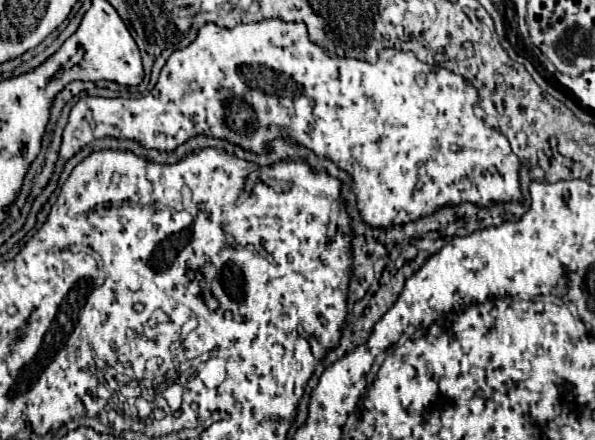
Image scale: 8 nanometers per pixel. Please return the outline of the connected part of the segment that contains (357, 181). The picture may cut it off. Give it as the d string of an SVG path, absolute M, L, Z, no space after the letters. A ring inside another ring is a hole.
M279 17L259 23L239 23L233 29L205 23L191 45L171 53L149 95L139 99L85 97L75 103L62 134L55 175L35 201L27 225L35 225L35 217L55 191L55 179L61 175L65 163L85 145L103 137L129 139L145 149L171 153L187 139L207 135L249 149L255 155L267 155L275 139L289 139L295 145L311 149L317 157L331 159L339 169L351 175L359 215L375 229L411 223L443 207L461 203L473 203L477 207L509 201L523 203L519 159L501 131L487 129L483 121L473 115L475 101L477 93L463 77L439 65L421 63L411 51L381 49L379 59L367 63L355 57L331 57L321 45L309 39L303 23L289 23ZM419 73L427 77L423 87L417 83Z

